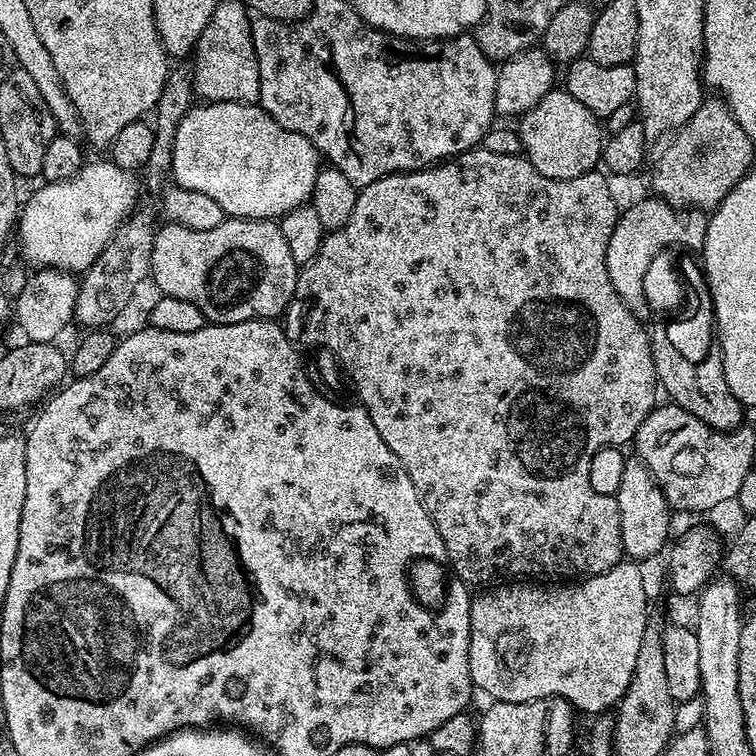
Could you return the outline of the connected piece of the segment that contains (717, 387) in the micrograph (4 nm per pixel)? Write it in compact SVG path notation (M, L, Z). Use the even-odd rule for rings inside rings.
M702 334L692 344L682 344L680 350L666 348L666 340L662 336L650 336L652 342L652 357L656 367L656 379L659 387L668 391L667 399L694 414L706 426L710 426L719 432L733 432L745 423L745 405L730 390L730 382L726 382L726 370L724 369L724 355L720 346L706 346L706 336Z

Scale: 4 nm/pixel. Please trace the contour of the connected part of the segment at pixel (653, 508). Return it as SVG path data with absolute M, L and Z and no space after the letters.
M628 458L626 460L622 482L619 483L615 498L620 511L622 546L625 553L636 562L645 562L644 560L658 555L660 551L661 555L669 543L668 527L671 526L674 516L662 490L656 485L656 479L652 477L648 467L640 459Z

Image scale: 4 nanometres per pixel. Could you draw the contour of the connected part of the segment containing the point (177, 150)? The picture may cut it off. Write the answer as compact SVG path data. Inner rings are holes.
M200 102L193 106L178 126L172 147L171 179L186 190L198 190L222 206L225 217L241 220L276 220L290 210L309 203L314 182L322 167L322 157L302 134L286 130L269 112L256 104Z

